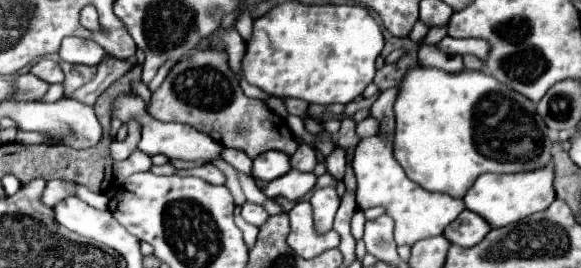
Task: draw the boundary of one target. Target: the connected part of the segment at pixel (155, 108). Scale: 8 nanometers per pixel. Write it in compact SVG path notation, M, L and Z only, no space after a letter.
M223 46L195 52L193 56L179 60L165 82L151 94L147 110L161 122L183 122L207 132L215 142L227 148L243 150L249 158L257 158L267 150L283 150L285 154L293 154L297 150L297 140L293 140L285 120L275 112L271 116L271 110L261 100L253 100L243 94L227 64L227 52Z

